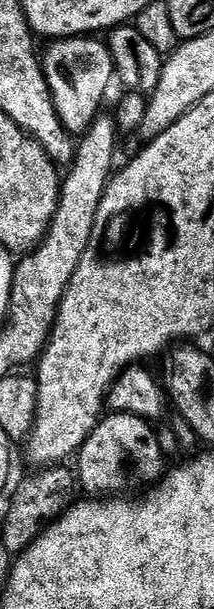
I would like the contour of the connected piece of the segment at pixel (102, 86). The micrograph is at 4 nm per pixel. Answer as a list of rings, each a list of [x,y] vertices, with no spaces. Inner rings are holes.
[[[91,35],[64,37],[50,42],[47,54],[42,54],[41,68],[47,76],[49,91],[57,107],[57,115],[70,133],[83,135],[100,112],[99,104],[116,76],[113,55],[108,42]]]

